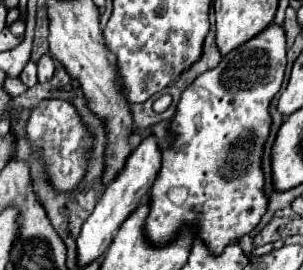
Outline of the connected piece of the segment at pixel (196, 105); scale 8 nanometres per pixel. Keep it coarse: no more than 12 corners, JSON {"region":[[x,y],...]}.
{"region":[[271,22],[181,96],[147,238],[215,250],[267,210]]}

